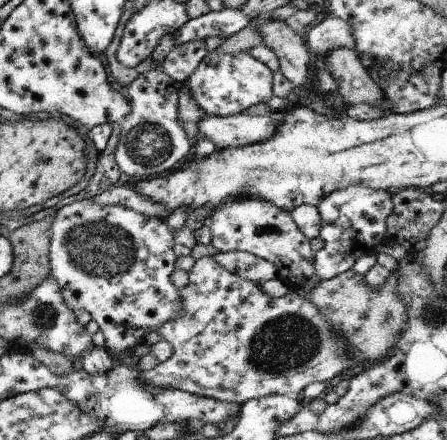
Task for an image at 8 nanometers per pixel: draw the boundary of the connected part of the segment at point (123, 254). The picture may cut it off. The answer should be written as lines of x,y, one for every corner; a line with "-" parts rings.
84,199
58,209
50,219
47,254
49,275
59,288
64,306
72,311
86,311
98,324
104,337
104,349
112,357
114,365
130,364
138,369
137,359
126,351
141,344
148,333
171,319
181,308
178,290
169,279
175,269
171,231
168,231
164,222
145,217
129,208
117,204
104,206

